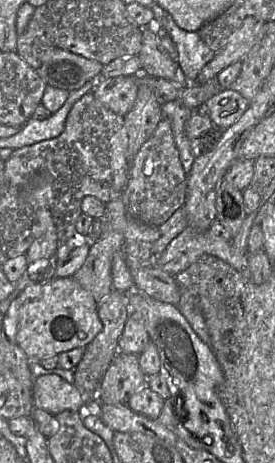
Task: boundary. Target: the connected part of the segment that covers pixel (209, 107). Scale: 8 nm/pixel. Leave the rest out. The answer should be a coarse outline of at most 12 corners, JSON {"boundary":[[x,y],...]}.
{"boundary":[[220,89],[204,104],[214,125],[226,129],[249,102],[237,91]]}

